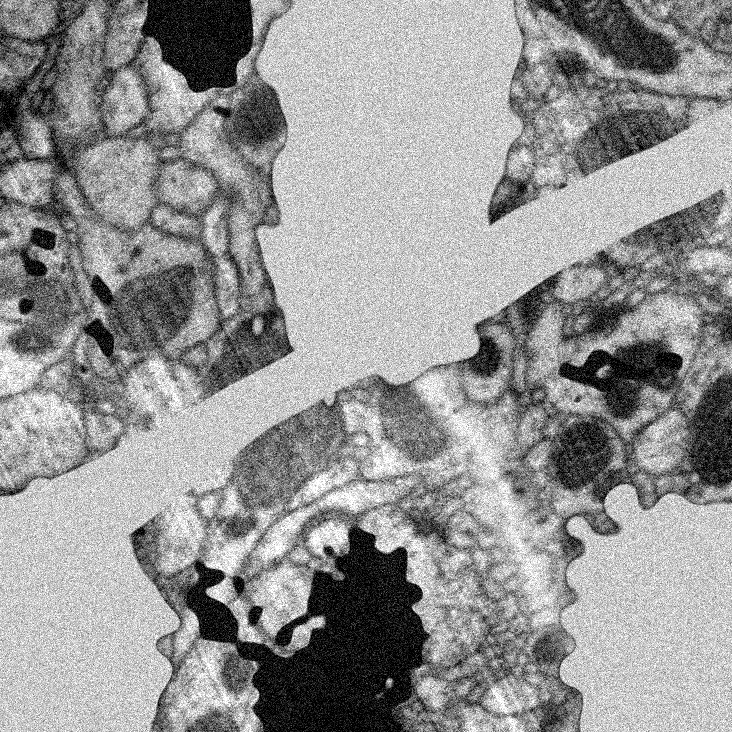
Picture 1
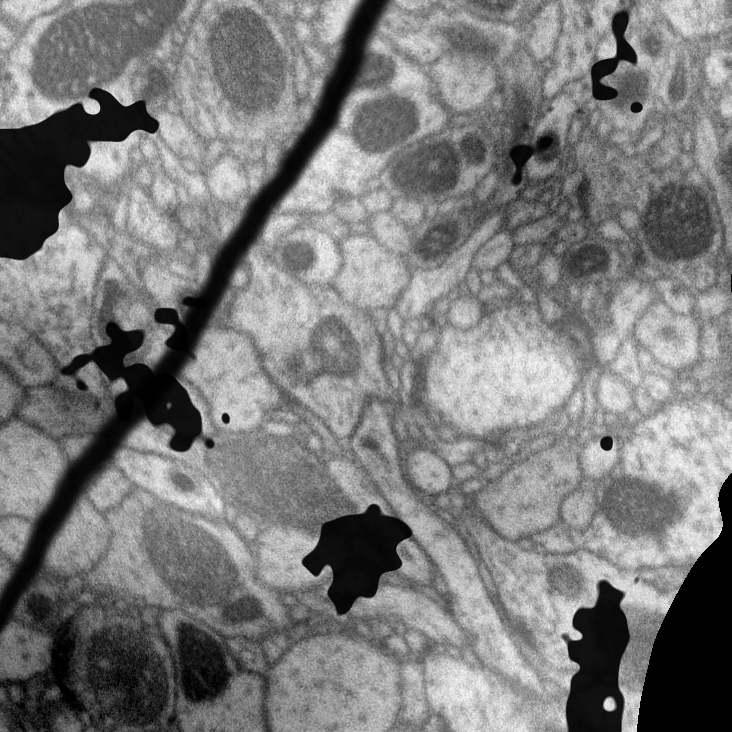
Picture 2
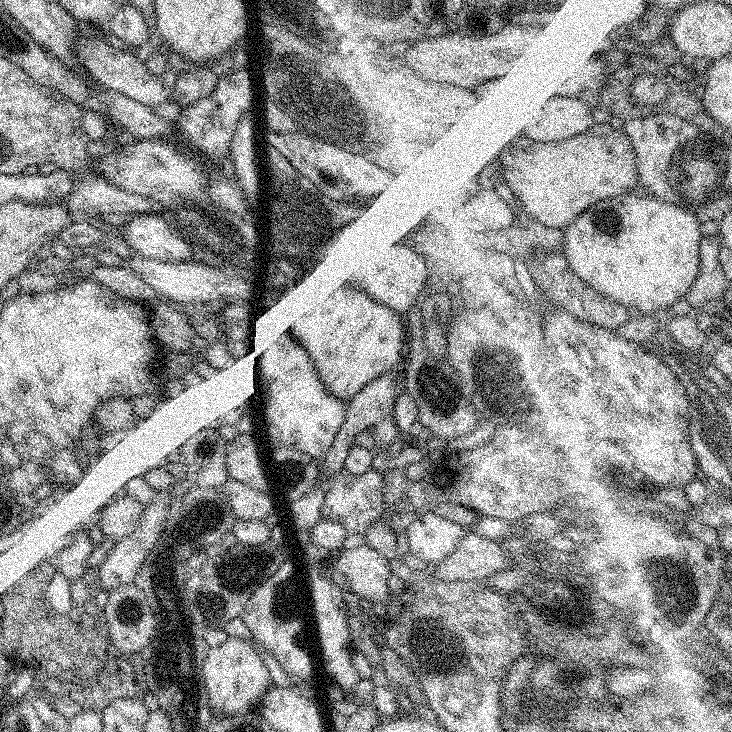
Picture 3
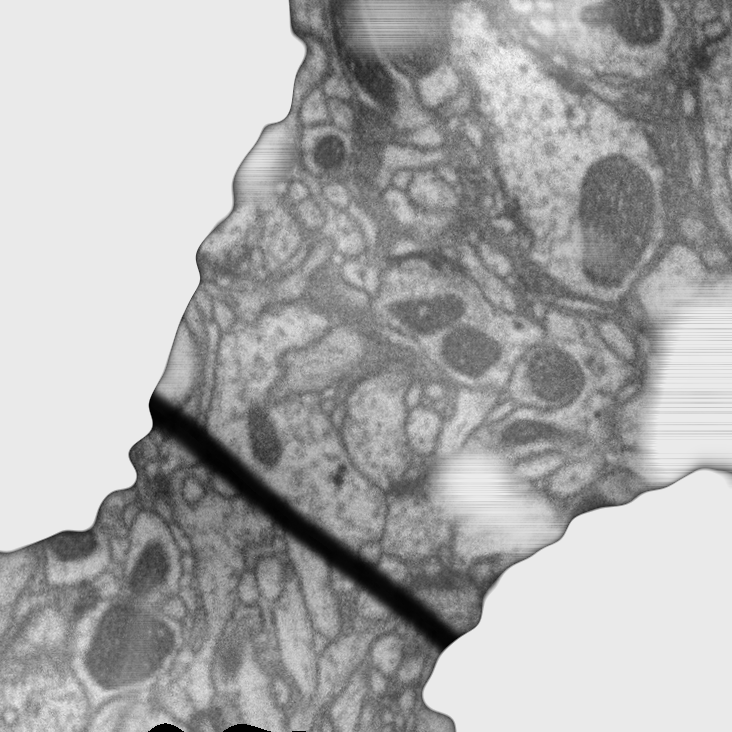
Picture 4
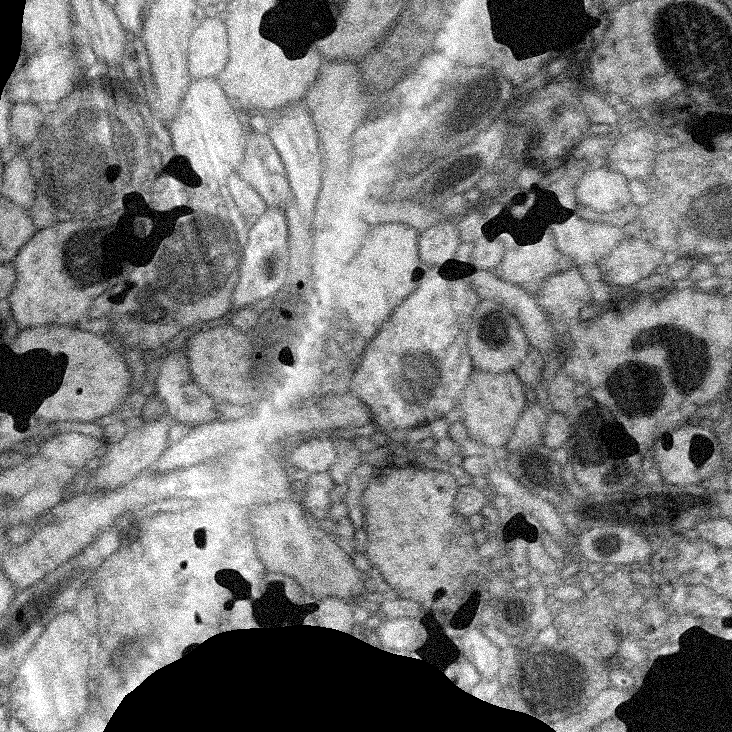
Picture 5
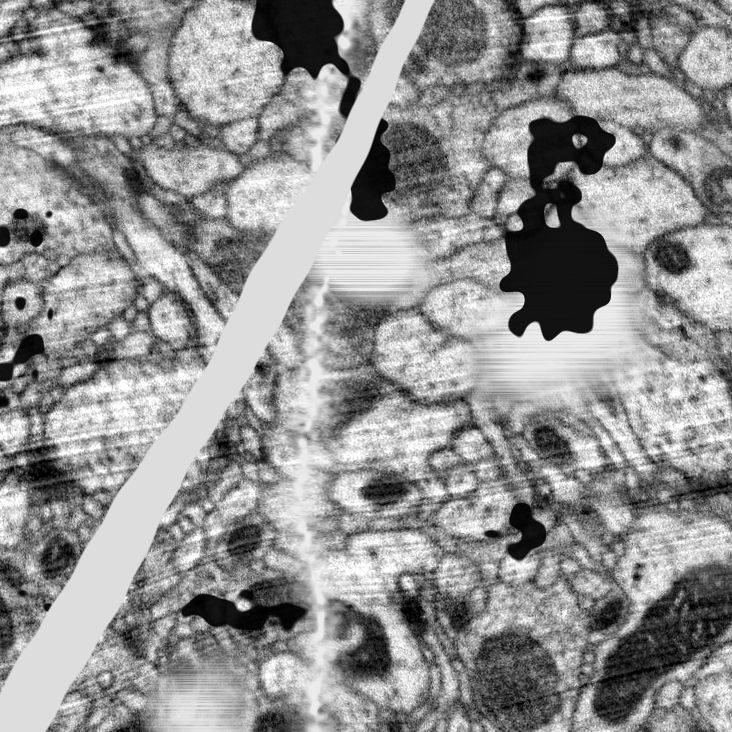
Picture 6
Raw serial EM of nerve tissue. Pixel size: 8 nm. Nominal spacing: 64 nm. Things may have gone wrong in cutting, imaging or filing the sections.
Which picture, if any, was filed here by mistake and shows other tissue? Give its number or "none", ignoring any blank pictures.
4

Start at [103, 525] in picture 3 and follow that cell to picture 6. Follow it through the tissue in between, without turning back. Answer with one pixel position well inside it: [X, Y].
[184, 556]

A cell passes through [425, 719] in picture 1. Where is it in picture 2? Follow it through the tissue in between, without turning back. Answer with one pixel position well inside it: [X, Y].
[673, 336]

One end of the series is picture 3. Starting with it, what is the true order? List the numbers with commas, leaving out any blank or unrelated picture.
3, 5, 2, 6, 1

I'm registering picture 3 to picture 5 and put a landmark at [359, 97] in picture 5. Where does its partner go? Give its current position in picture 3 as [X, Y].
[542, 261]

